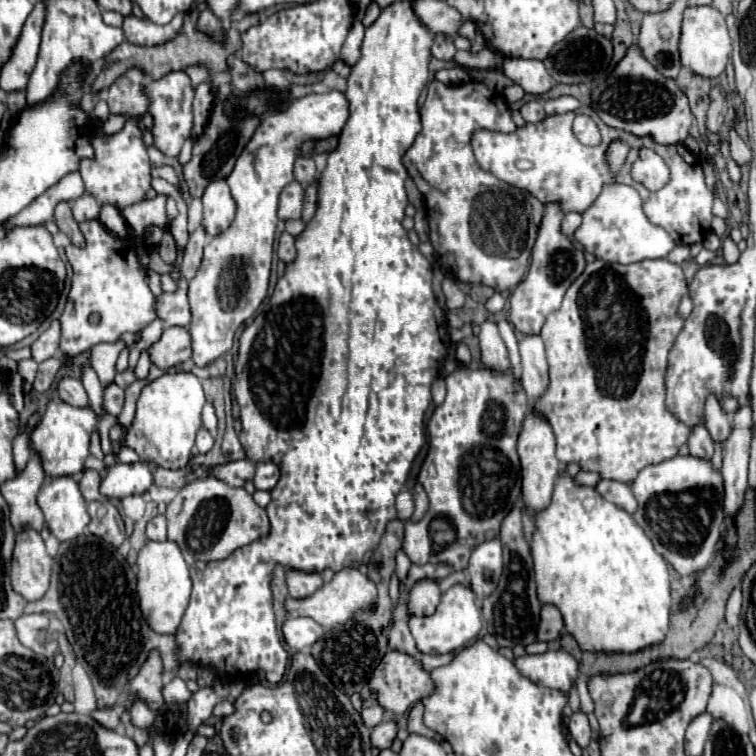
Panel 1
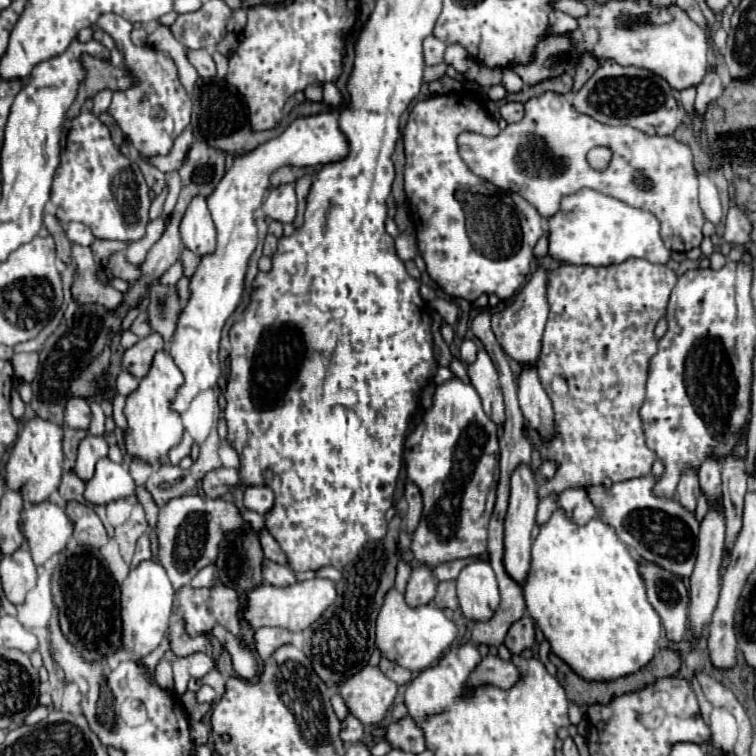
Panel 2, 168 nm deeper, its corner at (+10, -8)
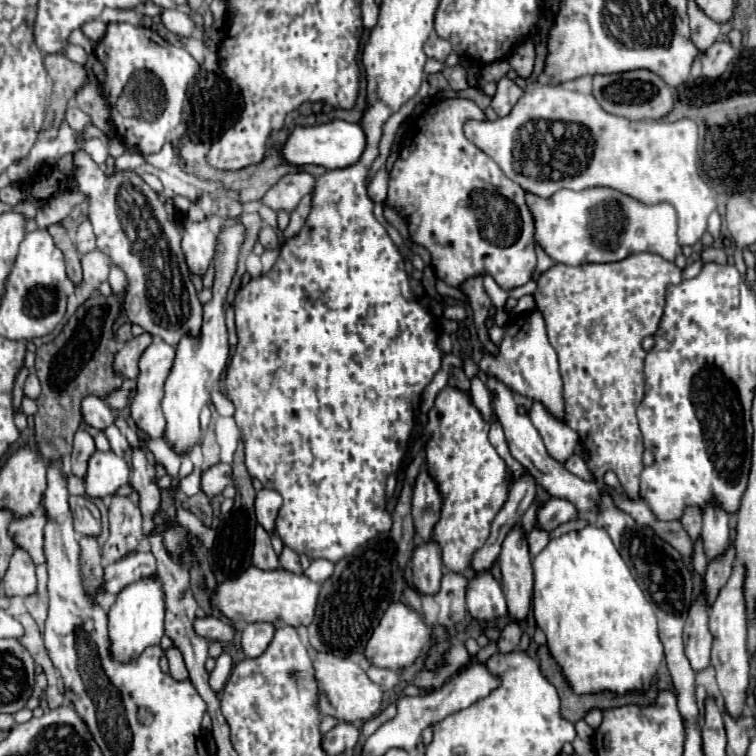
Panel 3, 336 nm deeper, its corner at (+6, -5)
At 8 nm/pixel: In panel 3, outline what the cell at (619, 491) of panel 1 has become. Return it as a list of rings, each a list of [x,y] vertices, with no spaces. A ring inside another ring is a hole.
[[[551,498],[541,506],[539,516],[537,516],[537,526],[543,528],[543,530],[553,530],[559,524],[571,522],[571,520],[577,520],[577,518],[579,518],[579,512],[569,500]]]

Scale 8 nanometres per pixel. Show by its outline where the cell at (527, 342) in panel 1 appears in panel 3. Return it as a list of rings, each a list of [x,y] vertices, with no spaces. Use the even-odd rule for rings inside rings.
[[[533,402],[529,418],[537,428],[537,432],[541,434],[547,452],[557,462],[563,464],[569,456],[573,456],[575,446],[579,444],[579,436],[559,416],[553,416],[541,402]]]

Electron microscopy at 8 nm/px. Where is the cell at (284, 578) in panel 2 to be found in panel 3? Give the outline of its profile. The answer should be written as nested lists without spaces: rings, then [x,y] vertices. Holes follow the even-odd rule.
[[[257,526],[255,530],[255,546],[253,546],[253,564],[261,570],[277,570],[279,568],[279,558],[271,546],[269,534]]]

